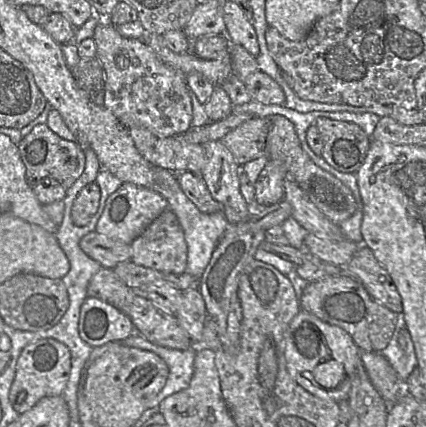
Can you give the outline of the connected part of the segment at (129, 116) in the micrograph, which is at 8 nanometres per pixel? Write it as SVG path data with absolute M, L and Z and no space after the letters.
M108 21L98 23L95 27L93 40L95 41L97 53L96 59L101 63L104 70L104 107L109 109L126 127L141 127L159 137L172 137L182 135L191 128L193 118L192 92L187 85L187 76L182 72L163 63L156 53L141 39L126 38L121 35L118 28Z

